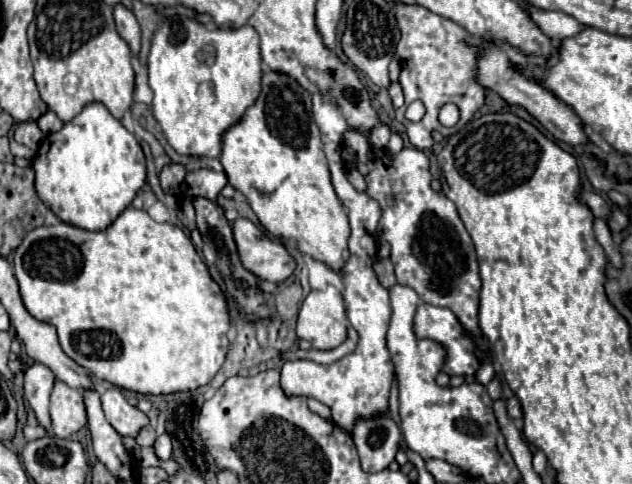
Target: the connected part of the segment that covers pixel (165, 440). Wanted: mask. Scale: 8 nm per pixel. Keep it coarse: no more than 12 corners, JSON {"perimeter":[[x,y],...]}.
{"perimeter":[[159,435],[155,453],[159,459],[171,457],[171,435]]}

